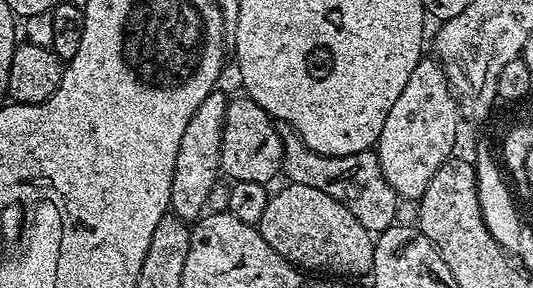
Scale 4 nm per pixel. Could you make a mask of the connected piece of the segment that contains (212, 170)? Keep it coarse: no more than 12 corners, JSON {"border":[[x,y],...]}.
{"border":[[228,95],[200,101],[172,169],[170,211],[197,221],[220,180]]}

